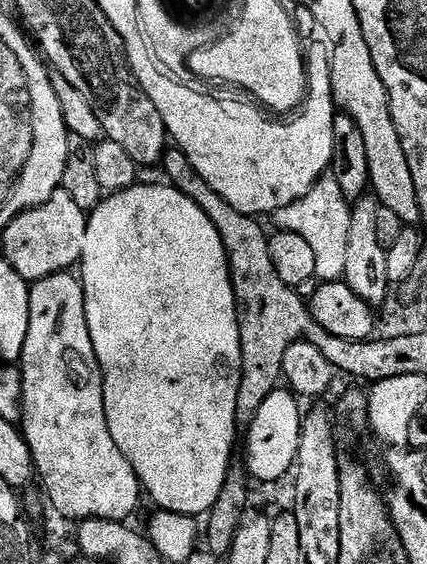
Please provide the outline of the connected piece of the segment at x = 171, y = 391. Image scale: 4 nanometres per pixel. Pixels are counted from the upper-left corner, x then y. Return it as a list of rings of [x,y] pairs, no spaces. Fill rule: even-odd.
[[[136,184],[128,190],[119,190],[116,194],[107,194],[103,201],[90,211],[85,232],[85,248],[81,259],[83,274],[81,281],[85,292],[85,316],[89,324],[89,336],[93,340],[95,355],[103,370],[103,399],[105,400],[105,420],[109,424],[109,436],[113,436],[113,444],[129,460],[133,472],[139,478],[140,487],[152,498],[158,509],[203,516],[211,511],[217,496],[221,496],[221,488],[225,484],[225,476],[233,465],[231,449],[235,446],[235,409],[237,408],[237,388],[243,375],[241,360],[241,336],[239,335],[239,317],[235,307],[235,293],[231,283],[231,273],[227,263],[227,253],[221,244],[221,236],[217,236],[217,228],[213,228],[213,220],[189,200],[180,190],[170,184],[163,186],[142,186]]]

